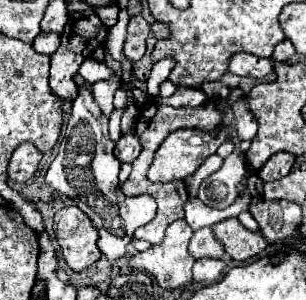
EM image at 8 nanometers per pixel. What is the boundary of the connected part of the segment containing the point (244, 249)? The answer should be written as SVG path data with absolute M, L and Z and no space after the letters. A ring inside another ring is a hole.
M237 218L221 220L221 222L213 224L211 230L213 230L215 238L221 240L221 244L225 246L225 252L233 260L253 258L267 246L267 240L263 238L261 232L249 232L247 228L243 228L239 224Z

